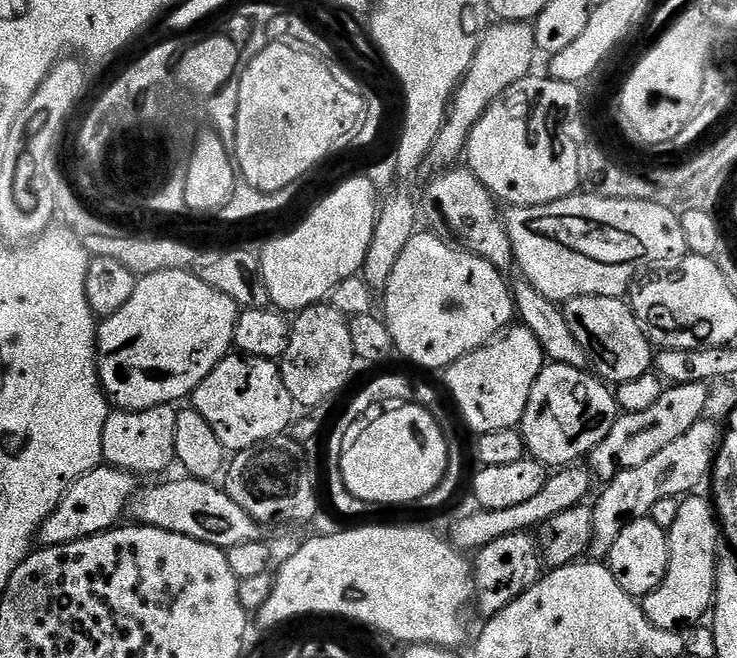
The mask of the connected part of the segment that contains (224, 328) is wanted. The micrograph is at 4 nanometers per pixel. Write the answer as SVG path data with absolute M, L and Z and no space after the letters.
M162 270L161 272L150 272L146 276L139 277L136 281L134 294L130 294L130 302L126 302L126 306L122 306L122 310L118 310L118 314L107 317L99 325L96 334L96 365L100 375L100 385L104 388L104 395L117 409L125 412L141 412L163 404L175 405L176 400L187 401L192 393L196 391L196 387L224 361L225 356L233 351L232 339L234 338L237 315L238 305L236 301L231 300L229 296L220 293L212 286L208 286L195 272Z

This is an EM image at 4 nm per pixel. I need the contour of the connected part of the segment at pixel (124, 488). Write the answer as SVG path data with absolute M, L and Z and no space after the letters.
M101 466L87 472L82 478L75 480L68 488L68 493L58 502L58 506L46 518L40 527L38 540L43 547L53 548L70 542L84 540L88 536L96 536L99 532L109 531L121 523L120 515L129 511L130 505L137 495L137 477L120 468Z

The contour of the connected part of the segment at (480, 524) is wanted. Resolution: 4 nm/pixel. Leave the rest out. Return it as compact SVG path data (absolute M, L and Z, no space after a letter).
M565 466L553 471L541 492L534 494L534 498L527 502L521 502L519 506L509 506L507 510L475 510L469 516L462 517L450 533L452 544L461 550L479 550L490 542L498 542L498 538L506 538L506 534L539 529L541 524L554 518L554 514L562 514L562 510L570 510L585 503L589 499L588 491L594 485L594 480L587 467L580 467L584 466Z

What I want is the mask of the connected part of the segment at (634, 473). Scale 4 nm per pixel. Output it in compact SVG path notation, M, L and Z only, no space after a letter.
M702 418L682 438L670 442L654 458L642 462L642 466L625 468L615 476L613 480L607 481L604 493L597 498L592 508L592 542L590 545L593 557L607 557L608 551L618 542L618 534L625 524L651 517L654 506L661 498L687 497L695 493L700 483L709 479L713 463L718 451L718 432L708 421Z

